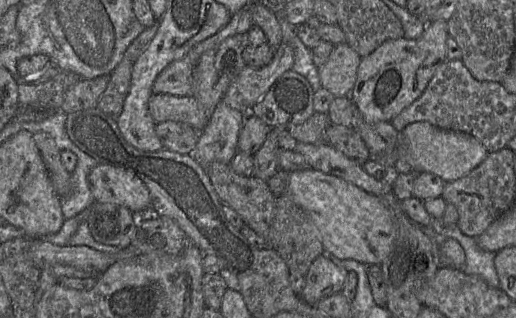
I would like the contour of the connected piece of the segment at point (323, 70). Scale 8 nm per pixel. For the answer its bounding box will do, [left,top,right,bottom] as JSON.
[318,42,361,100]

